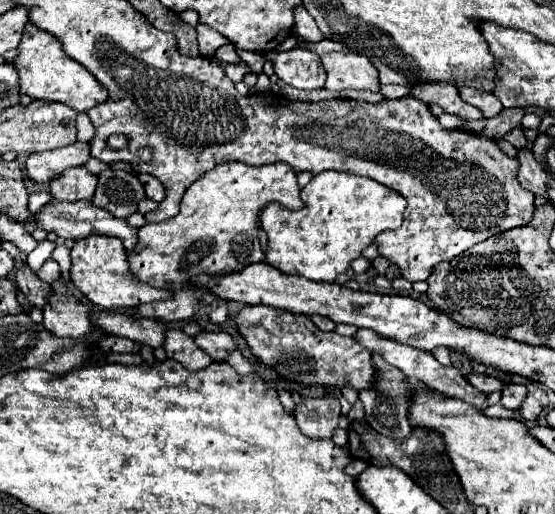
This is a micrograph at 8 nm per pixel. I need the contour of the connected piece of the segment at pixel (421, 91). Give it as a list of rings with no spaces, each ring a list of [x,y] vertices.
[[[421,82],[417,86],[409,86],[409,94],[427,104],[439,104],[445,112],[457,114],[463,120],[479,120],[483,112],[467,102],[463,102],[457,94],[457,88],[447,82]]]

